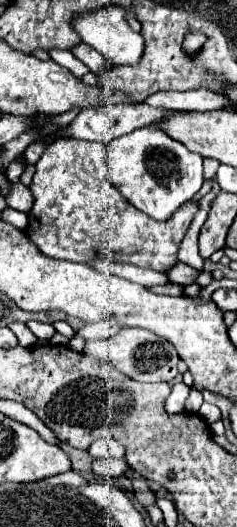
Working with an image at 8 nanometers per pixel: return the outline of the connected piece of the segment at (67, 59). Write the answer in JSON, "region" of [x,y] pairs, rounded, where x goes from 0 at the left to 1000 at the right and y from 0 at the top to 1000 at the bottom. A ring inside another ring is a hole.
{"region":[[[215,93],[215,97],[207,97],[207,104],[215,104],[215,112],[224,112],[224,116],[241,116],[249,123],[283,127],[291,135],[308,135],[308,142],[325,142],[325,146],[350,146],[359,139],[376,139],[376,127],[359,127],[359,120],[342,120],[342,116],[333,116],[300,97]]]}

